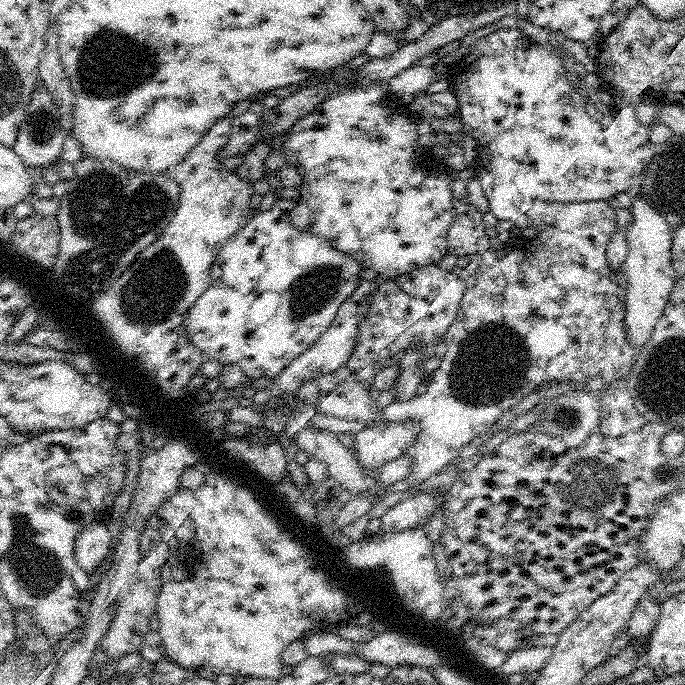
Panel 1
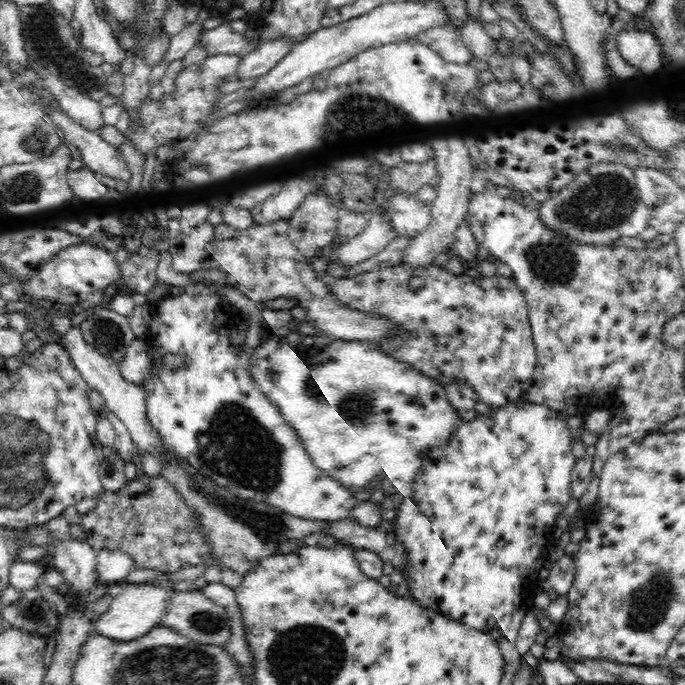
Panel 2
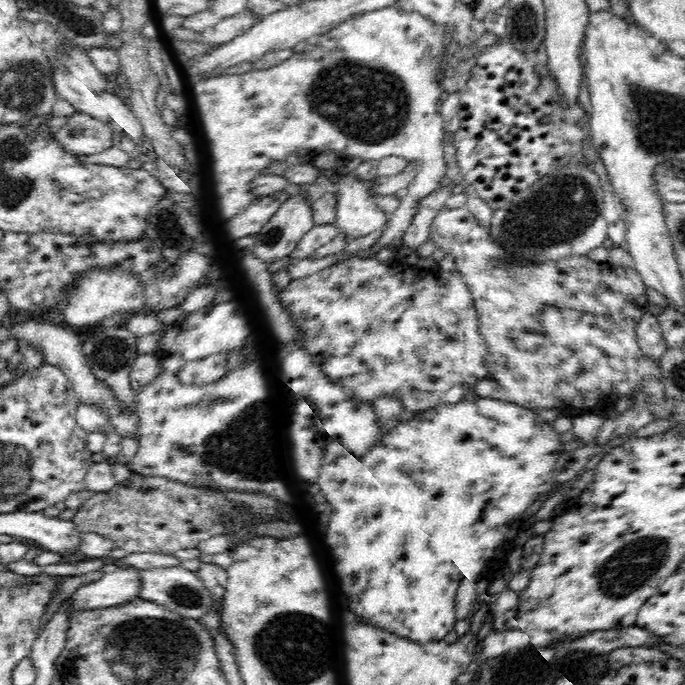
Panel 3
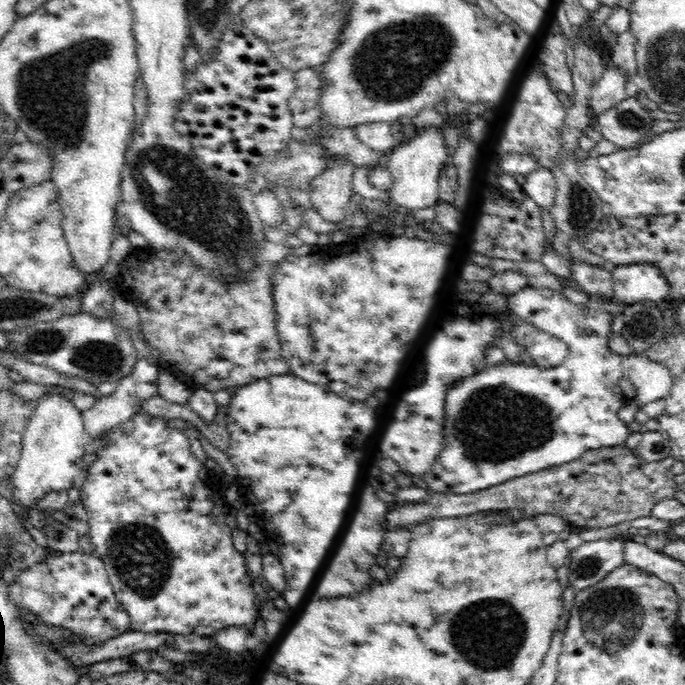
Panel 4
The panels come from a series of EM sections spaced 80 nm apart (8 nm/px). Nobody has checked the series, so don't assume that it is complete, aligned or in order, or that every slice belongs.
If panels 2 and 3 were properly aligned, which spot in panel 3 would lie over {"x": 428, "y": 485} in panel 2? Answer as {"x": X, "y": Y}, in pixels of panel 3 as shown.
{"x": 340, "y": 472}

